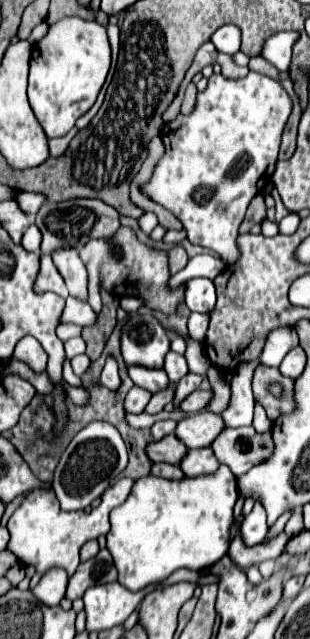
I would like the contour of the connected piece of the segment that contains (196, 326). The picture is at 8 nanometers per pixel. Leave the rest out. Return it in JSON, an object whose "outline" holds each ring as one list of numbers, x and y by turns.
{"outline":[[192,313,188,319,187,327,190,337,198,343,204,343,206,339,206,331,208,331,208,321,210,321,210,313]]}

